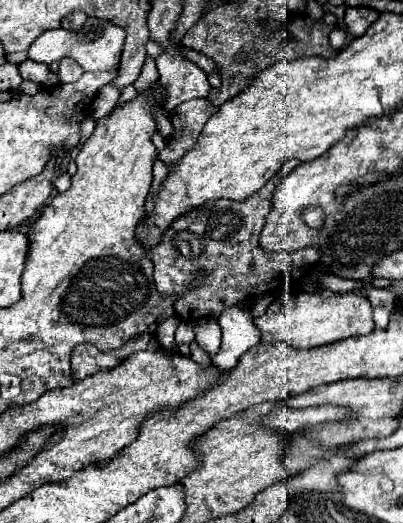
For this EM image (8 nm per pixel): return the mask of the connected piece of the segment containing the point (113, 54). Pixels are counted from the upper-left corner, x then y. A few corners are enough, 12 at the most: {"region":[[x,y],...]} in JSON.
{"region":[[88,16],[52,28],[28,48],[34,62],[72,58],[82,70],[120,62],[124,28]]}

